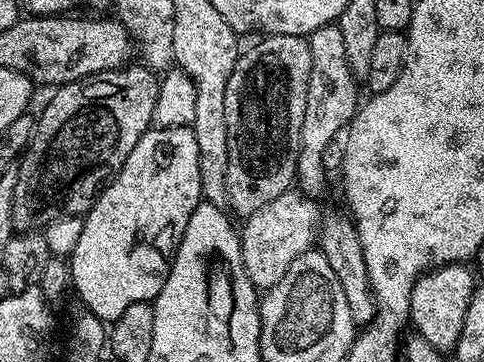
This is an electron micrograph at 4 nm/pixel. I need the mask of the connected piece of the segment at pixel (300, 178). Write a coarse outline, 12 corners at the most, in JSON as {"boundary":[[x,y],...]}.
{"boundary":[[338,23],[306,37],[313,70],[295,179],[327,184],[329,142],[361,107]]}

